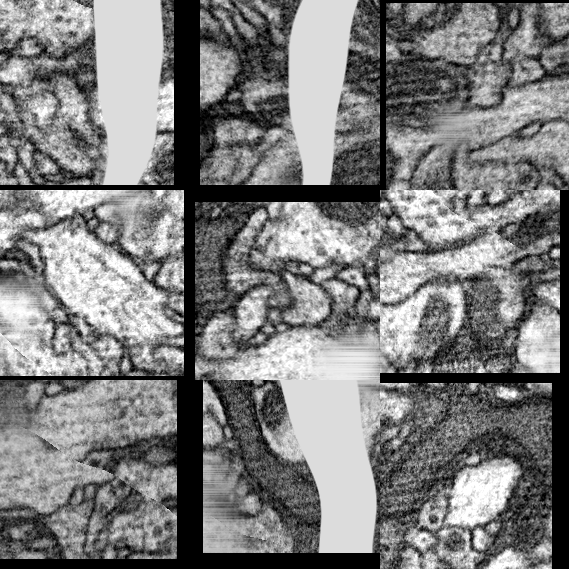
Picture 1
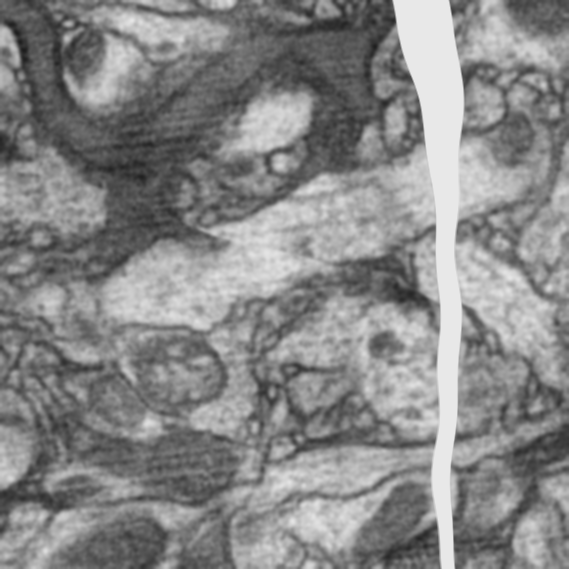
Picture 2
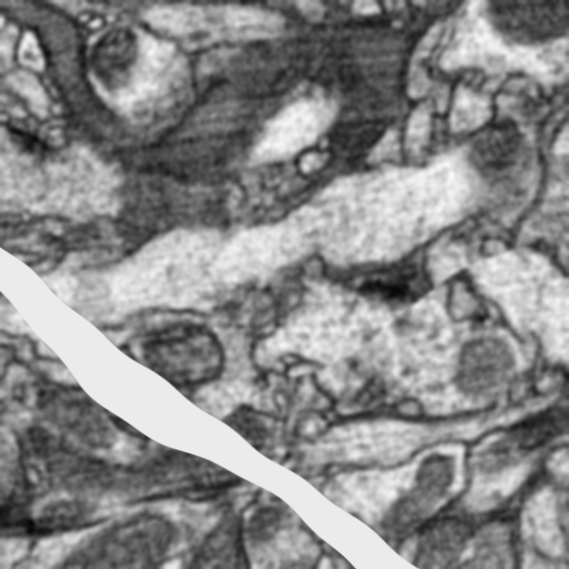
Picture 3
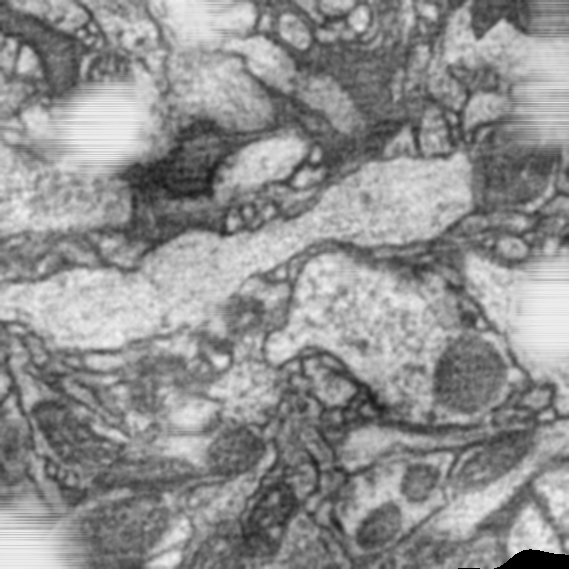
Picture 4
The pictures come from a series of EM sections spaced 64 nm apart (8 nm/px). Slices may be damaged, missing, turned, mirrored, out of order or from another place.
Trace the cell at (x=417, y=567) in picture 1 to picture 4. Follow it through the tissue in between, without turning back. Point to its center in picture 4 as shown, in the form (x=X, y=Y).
(x=235, y=222)

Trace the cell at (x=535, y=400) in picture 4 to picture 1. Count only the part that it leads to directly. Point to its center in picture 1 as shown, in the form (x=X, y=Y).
(x=501, y=190)

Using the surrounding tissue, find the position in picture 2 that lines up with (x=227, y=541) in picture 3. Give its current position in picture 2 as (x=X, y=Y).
(x=215, y=548)

